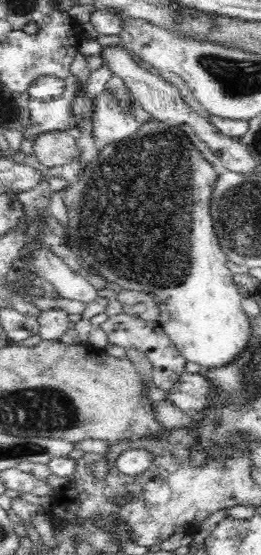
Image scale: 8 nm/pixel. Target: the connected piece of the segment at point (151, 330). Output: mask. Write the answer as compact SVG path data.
M123 312L109 316L100 327L106 333L110 344L116 344L116 346L122 346L122 348L134 347L145 352L148 362L153 366L152 381L158 388L165 391L170 390L178 382L178 379L185 374L187 360L170 340L158 321L140 320Z

